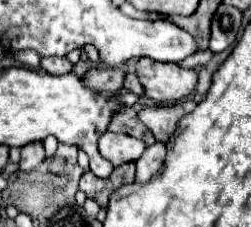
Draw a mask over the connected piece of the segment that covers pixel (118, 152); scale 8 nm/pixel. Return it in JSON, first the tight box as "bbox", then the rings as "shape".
{"bbox":[98,131,146,167],"shape":[[[106,131],[98,141],[98,149],[104,159],[108,159],[114,167],[118,167],[118,165],[136,161],[144,153],[146,145],[144,145],[144,141],[130,137],[126,133]]]}

